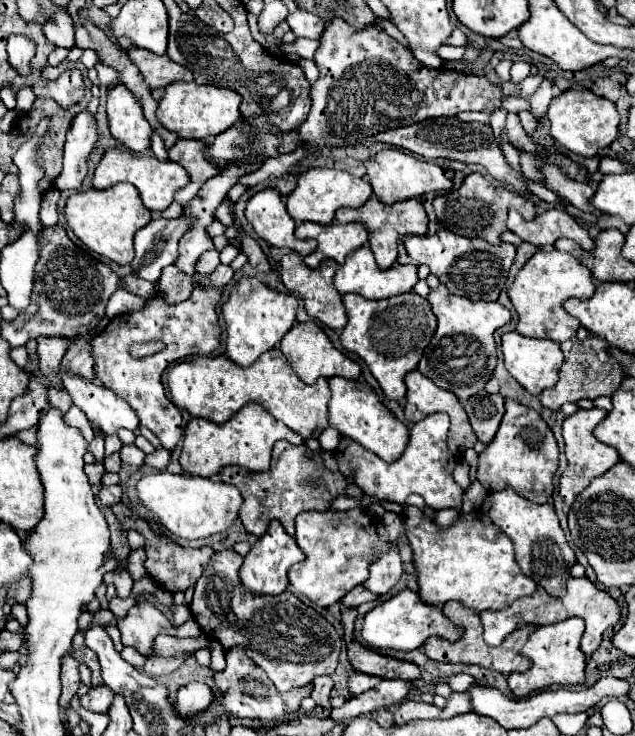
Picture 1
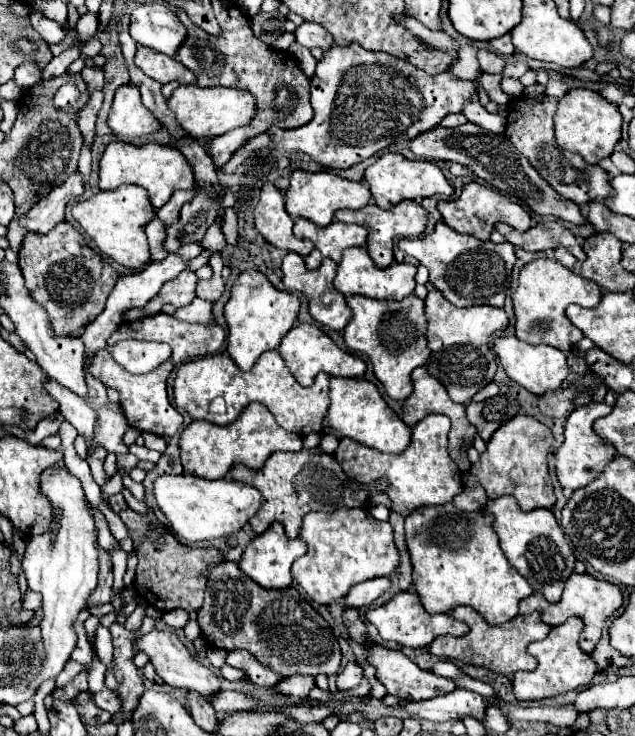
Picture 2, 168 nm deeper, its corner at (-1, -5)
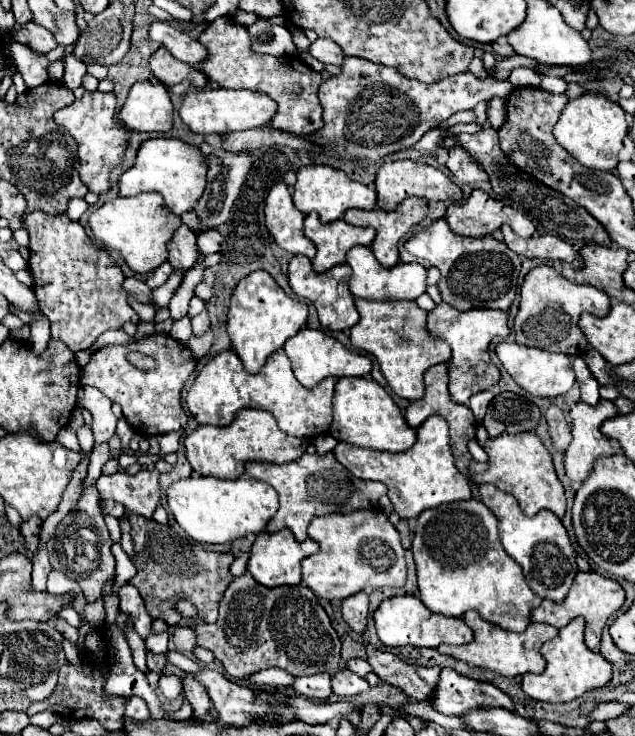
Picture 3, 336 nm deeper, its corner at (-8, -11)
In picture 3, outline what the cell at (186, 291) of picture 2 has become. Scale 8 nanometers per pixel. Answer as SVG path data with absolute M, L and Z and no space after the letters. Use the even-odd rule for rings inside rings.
M186 315L180 320L175 321L169 335L174 339L177 339L180 343L187 345L192 336L191 319Z

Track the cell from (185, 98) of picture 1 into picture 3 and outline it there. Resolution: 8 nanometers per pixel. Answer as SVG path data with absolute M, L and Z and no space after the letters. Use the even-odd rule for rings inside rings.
M189 89L187 95L181 101L179 115L183 123L199 135L225 135L225 133L235 133L235 131L247 131L253 127L263 127L269 125L277 111L277 103L269 99L265 93L259 91L249 91L249 89Z

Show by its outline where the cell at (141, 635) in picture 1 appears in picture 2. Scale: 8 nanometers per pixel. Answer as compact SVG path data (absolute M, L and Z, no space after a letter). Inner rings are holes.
M154 629L154 631L150 631L148 635L140 637L140 639L136 641L136 647L138 647L140 651L144 651L146 655L150 655L152 665L154 665L158 677L164 679L166 685L170 685L170 687L182 687L182 689L194 689L194 691L198 691L198 693L200 693L202 697L206 697L206 699L210 699L210 697L214 697L216 693L220 693L220 679L218 679L218 675L216 675L210 667L202 665L196 657L192 657L190 651L188 651L186 645L178 639L176 633Z

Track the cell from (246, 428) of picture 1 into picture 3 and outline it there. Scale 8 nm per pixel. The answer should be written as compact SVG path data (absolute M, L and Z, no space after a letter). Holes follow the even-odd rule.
M241 409L233 423L229 427L215 427L215 425L199 425L191 435L185 437L185 451L187 451L187 459L193 467L195 473L199 475L211 475L217 479L237 479L241 475L241 467L247 461L269 461L269 463L289 463L289 461L297 461L303 453L305 453L305 443L303 441L295 441L289 439L289 435L285 435L275 417L269 415L263 409Z

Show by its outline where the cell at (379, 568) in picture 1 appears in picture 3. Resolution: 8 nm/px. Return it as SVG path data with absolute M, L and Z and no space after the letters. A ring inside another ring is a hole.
M367 591L355 593L353 597L345 599L341 605L345 623L357 633L363 633L367 627L367 609L369 609L369 593Z

